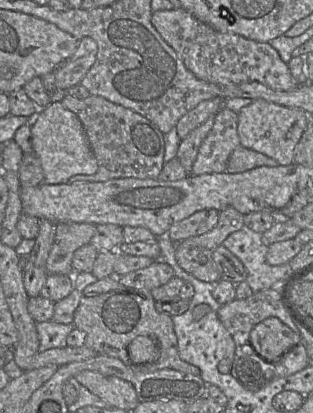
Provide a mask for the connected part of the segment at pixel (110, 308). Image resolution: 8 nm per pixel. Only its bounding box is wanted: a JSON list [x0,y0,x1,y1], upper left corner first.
[72,276,200,376]

